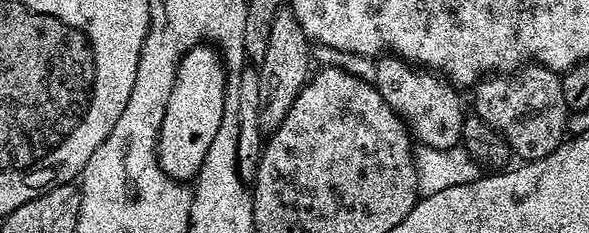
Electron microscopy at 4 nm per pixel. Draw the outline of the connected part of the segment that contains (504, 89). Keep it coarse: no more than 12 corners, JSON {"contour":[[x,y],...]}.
{"contour":[[522,65],[472,86],[522,162],[551,155],[571,110],[560,76]]}

